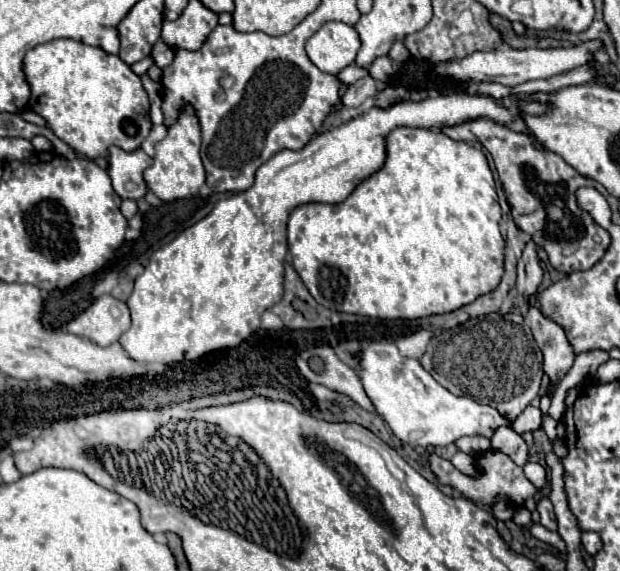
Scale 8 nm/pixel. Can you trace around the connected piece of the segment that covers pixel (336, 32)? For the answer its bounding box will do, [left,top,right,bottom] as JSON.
[306,22,360,74]

